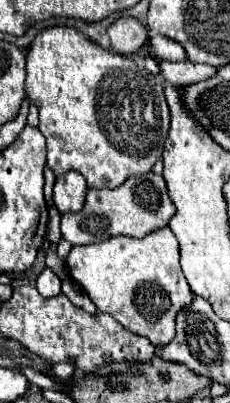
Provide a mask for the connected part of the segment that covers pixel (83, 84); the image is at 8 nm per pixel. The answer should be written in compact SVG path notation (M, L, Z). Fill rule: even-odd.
M54 26L34 38L26 56L26 94L40 110L38 128L48 142L48 168L54 176L76 170L86 178L90 188L116 188L130 176L142 176L152 170L164 150L170 112L164 86L162 94L160 84L154 84L150 94L144 94L142 80L138 80L140 72L144 72L142 60L104 50L74 28Z

